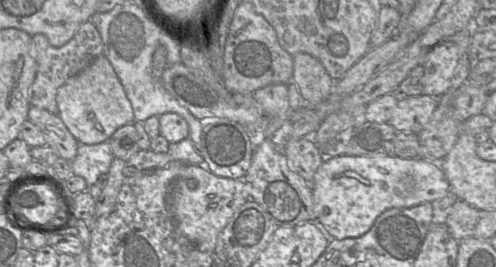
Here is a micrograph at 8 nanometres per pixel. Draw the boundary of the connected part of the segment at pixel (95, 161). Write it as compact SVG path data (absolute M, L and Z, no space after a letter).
M109 141L99 144L79 144L75 158L70 162L71 172L82 177L88 187L101 175L107 174L114 159Z

